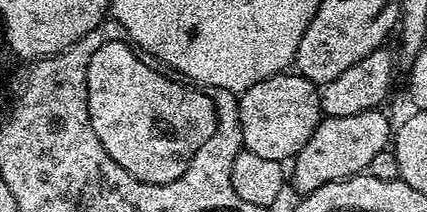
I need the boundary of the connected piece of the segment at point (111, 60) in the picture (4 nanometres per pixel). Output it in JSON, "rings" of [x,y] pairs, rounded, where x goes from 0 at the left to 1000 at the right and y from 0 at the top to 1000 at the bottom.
{"rings":[[[246,198],[215,255],[201,392],[208,434],[208,561],[246,712],[295,811],[307,811],[340,863],[398,863],[438,802],[450,736],[504,623],[504,495],[489,439],[450,410],[410,363],[384,358],[356,321],[302,203]]]}

